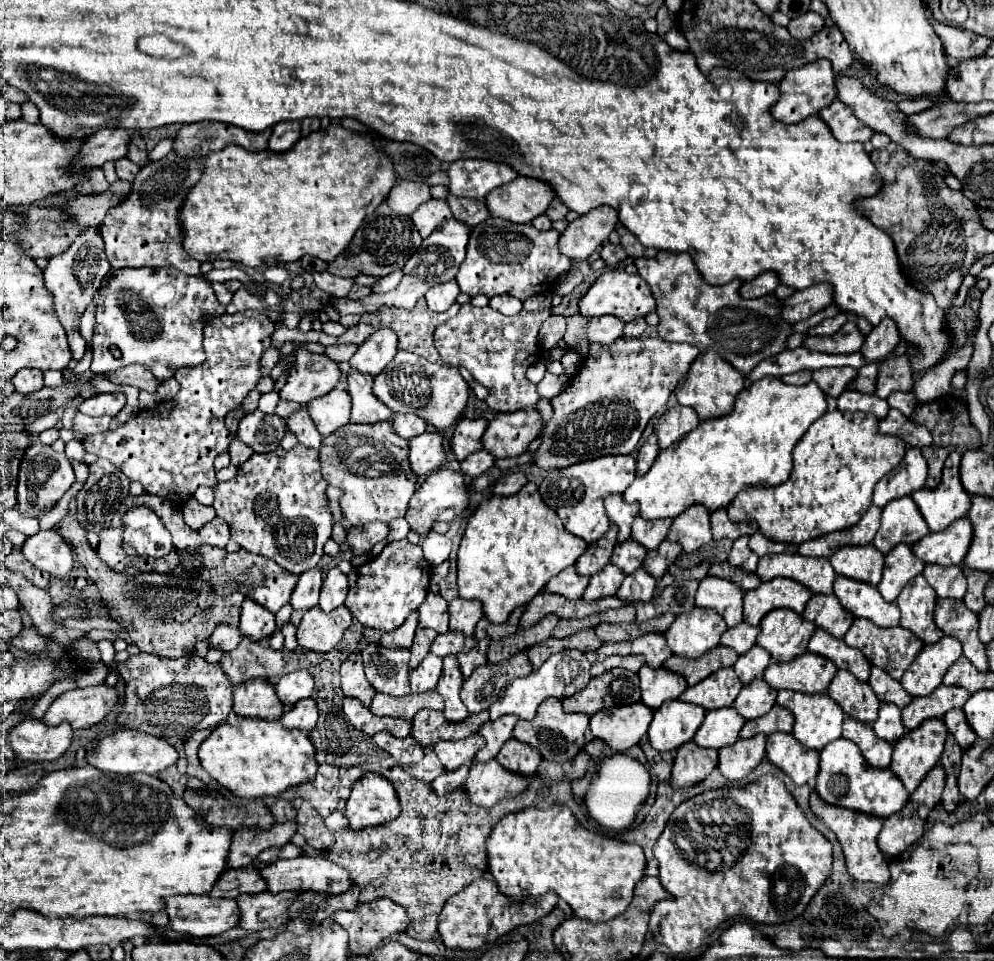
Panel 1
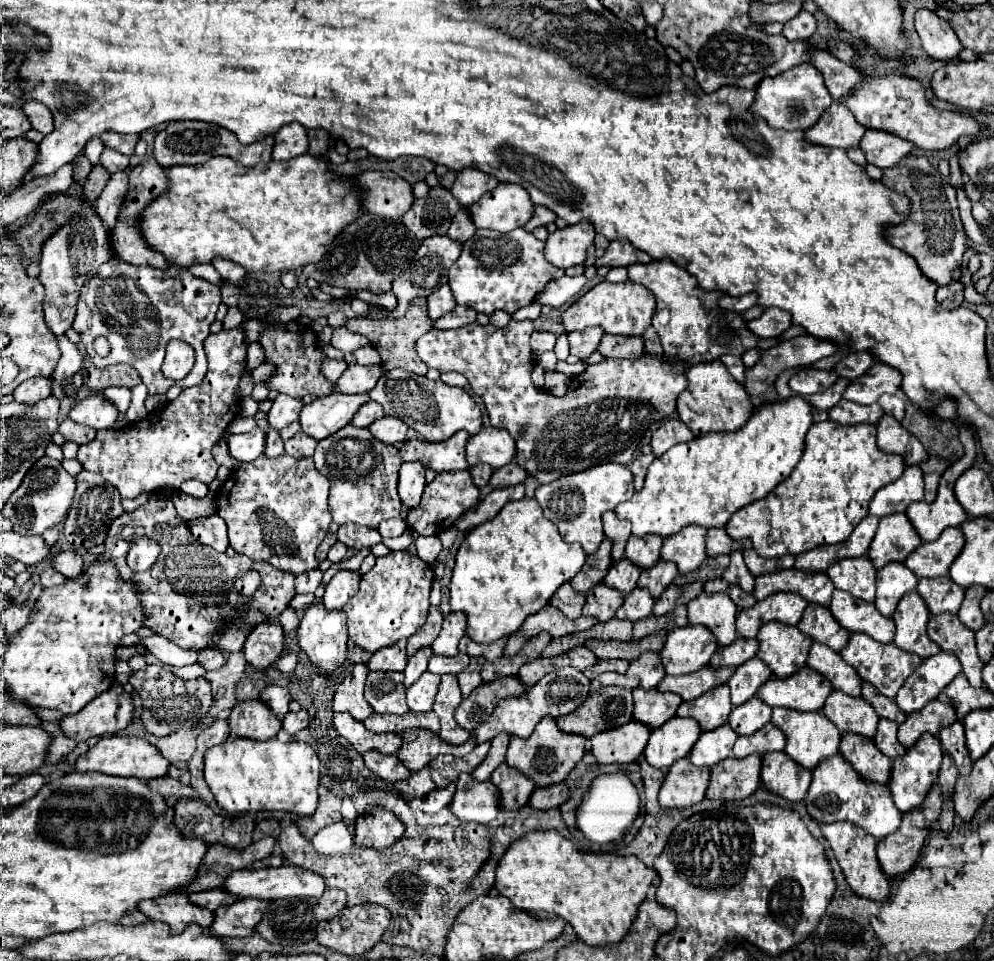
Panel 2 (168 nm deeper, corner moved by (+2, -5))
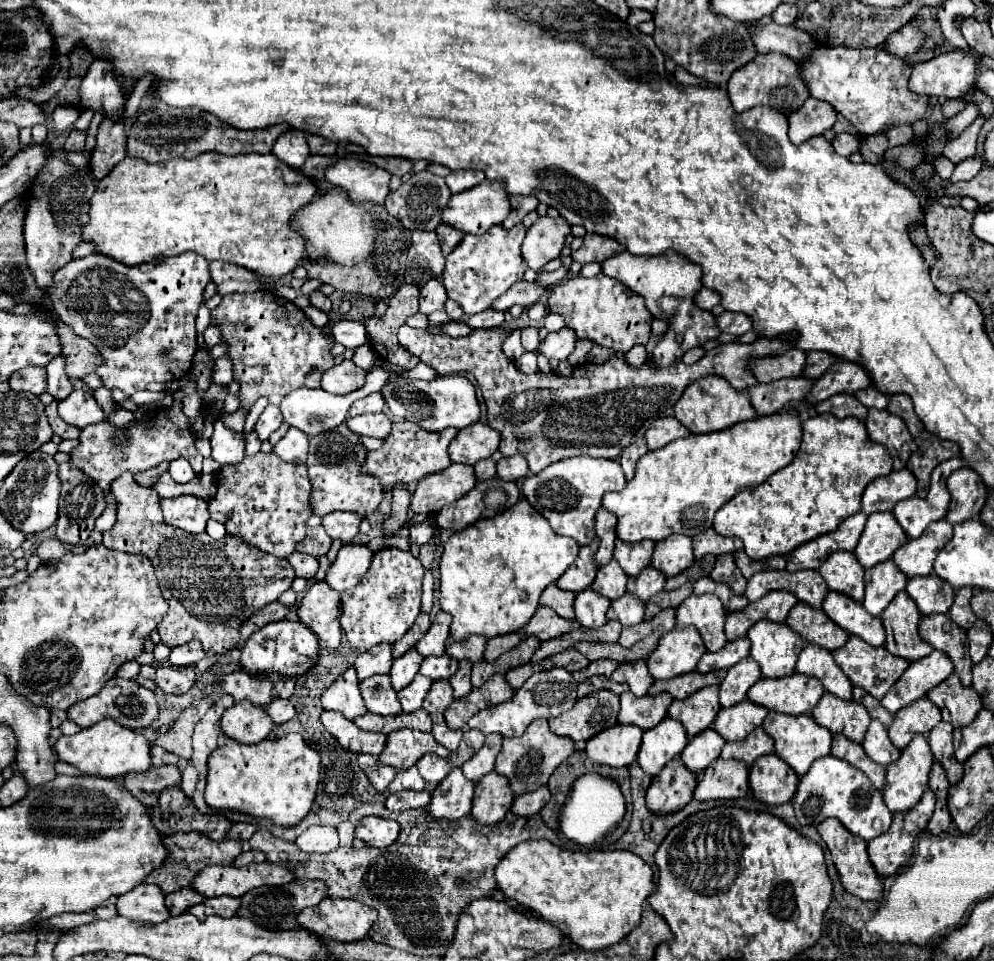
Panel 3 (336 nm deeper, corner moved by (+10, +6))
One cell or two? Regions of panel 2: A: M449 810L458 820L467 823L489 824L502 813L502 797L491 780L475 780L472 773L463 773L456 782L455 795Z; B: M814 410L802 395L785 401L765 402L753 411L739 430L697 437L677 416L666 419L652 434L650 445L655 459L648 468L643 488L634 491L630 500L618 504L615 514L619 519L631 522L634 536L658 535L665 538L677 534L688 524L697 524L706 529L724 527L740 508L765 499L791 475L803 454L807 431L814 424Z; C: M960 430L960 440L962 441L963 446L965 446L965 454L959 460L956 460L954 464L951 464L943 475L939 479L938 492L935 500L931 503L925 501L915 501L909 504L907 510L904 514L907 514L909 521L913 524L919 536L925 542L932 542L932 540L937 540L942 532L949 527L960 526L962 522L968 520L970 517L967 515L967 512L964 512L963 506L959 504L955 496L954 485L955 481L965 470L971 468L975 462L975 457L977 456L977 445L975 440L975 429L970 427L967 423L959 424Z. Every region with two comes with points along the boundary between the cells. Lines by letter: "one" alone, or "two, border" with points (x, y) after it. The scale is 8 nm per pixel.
A: one
B: two, border (695, 437), (687, 441), (675, 443), (655, 457)
C: one

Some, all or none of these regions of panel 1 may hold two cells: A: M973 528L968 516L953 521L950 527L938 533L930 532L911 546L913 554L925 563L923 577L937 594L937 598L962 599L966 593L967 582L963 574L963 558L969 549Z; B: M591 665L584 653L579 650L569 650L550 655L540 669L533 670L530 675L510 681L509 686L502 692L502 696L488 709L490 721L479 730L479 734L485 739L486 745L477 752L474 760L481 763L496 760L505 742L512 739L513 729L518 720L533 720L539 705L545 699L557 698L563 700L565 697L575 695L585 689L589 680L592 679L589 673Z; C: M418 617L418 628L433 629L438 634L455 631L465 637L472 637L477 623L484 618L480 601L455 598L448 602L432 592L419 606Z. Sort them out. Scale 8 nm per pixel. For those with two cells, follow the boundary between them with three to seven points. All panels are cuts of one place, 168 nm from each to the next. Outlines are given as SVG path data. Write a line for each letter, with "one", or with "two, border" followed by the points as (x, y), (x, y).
A: two, border (925, 564), (940, 564), (942, 566), (958, 564), (961, 566)
B: two, border (518, 719), (513, 714), (503, 714), (494, 720), (490, 720)
C: two, border (448, 602), (448, 616), (448, 630)

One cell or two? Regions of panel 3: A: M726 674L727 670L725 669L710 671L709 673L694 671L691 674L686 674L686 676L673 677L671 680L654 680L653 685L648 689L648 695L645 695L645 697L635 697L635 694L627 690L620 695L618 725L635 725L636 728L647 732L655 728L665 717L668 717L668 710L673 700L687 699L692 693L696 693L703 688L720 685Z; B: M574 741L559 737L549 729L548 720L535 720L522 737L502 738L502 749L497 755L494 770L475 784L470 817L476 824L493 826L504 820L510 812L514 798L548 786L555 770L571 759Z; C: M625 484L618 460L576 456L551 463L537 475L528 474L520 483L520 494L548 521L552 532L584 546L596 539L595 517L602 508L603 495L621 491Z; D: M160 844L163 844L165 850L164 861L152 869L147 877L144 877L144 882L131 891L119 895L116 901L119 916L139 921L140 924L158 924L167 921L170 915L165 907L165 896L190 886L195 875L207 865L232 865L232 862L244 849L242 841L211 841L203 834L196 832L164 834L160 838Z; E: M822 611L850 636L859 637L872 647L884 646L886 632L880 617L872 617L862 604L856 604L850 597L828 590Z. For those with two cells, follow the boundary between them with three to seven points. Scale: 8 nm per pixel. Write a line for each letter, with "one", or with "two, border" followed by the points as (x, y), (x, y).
A: two, border (648, 695), (658, 695), (661, 692), (667, 692), (674, 699)
B: two, border (494, 769), (507, 781), (507, 786), (514, 797)
C: one
D: two, border (143, 883), (154, 884), (165, 895)
E: one

